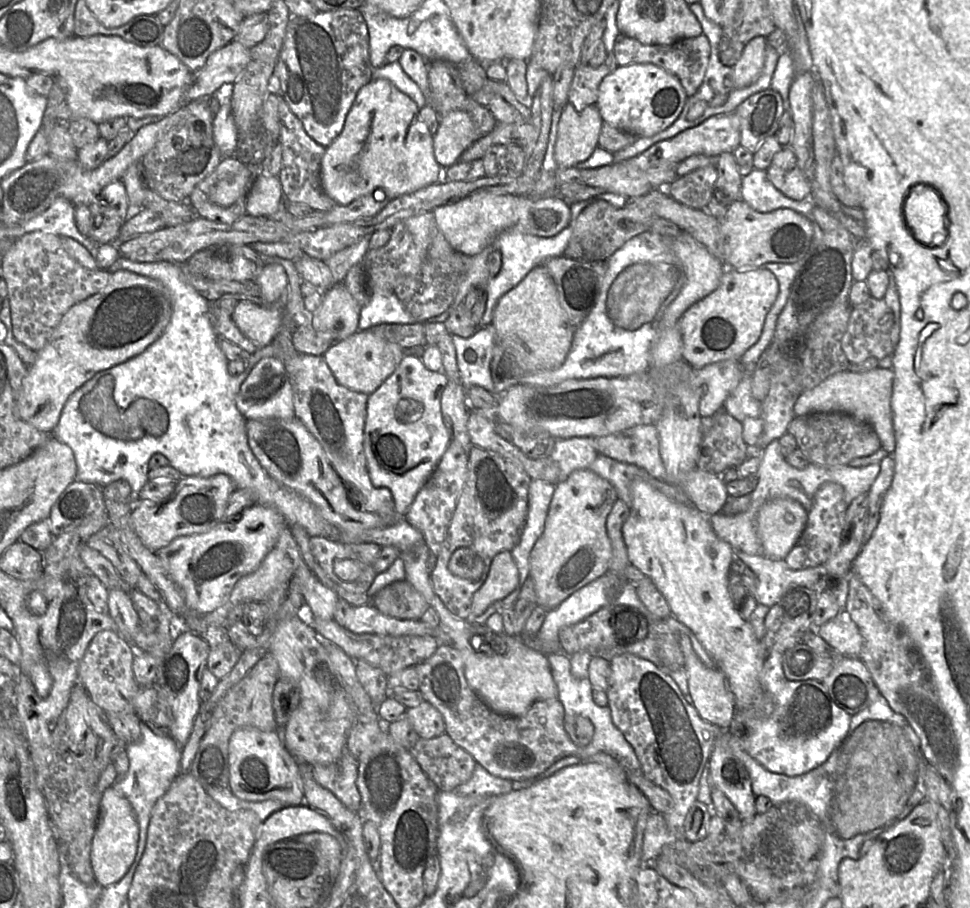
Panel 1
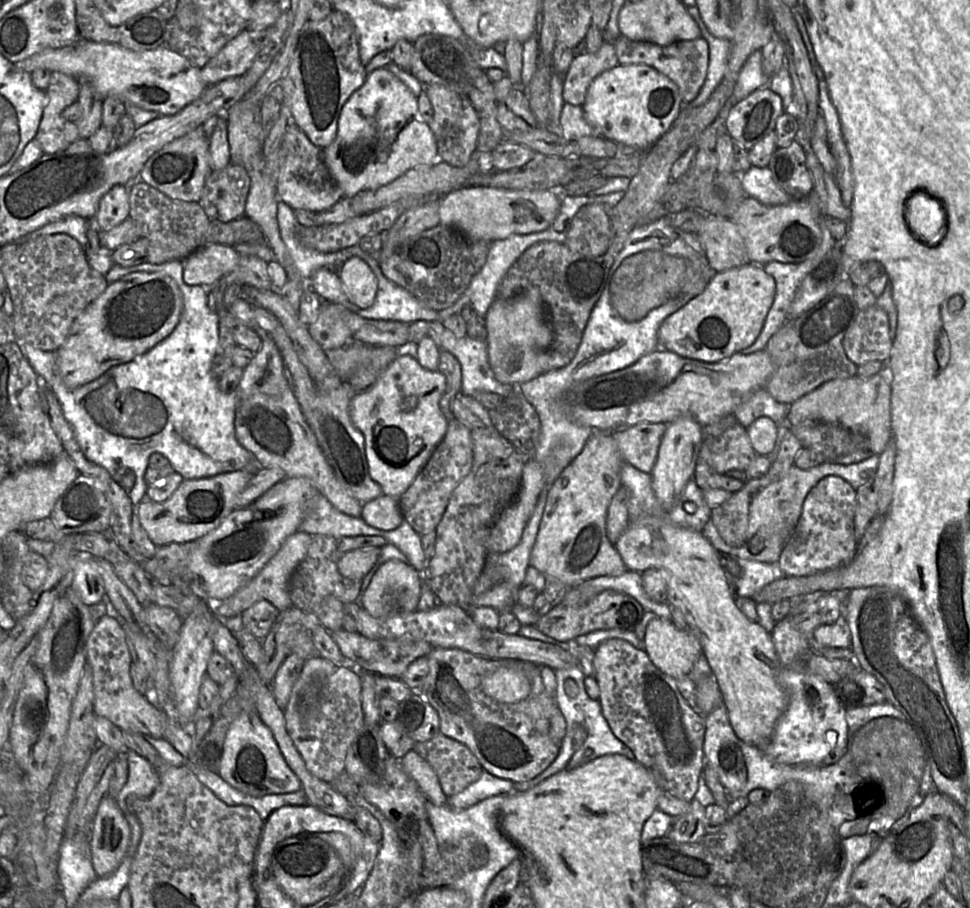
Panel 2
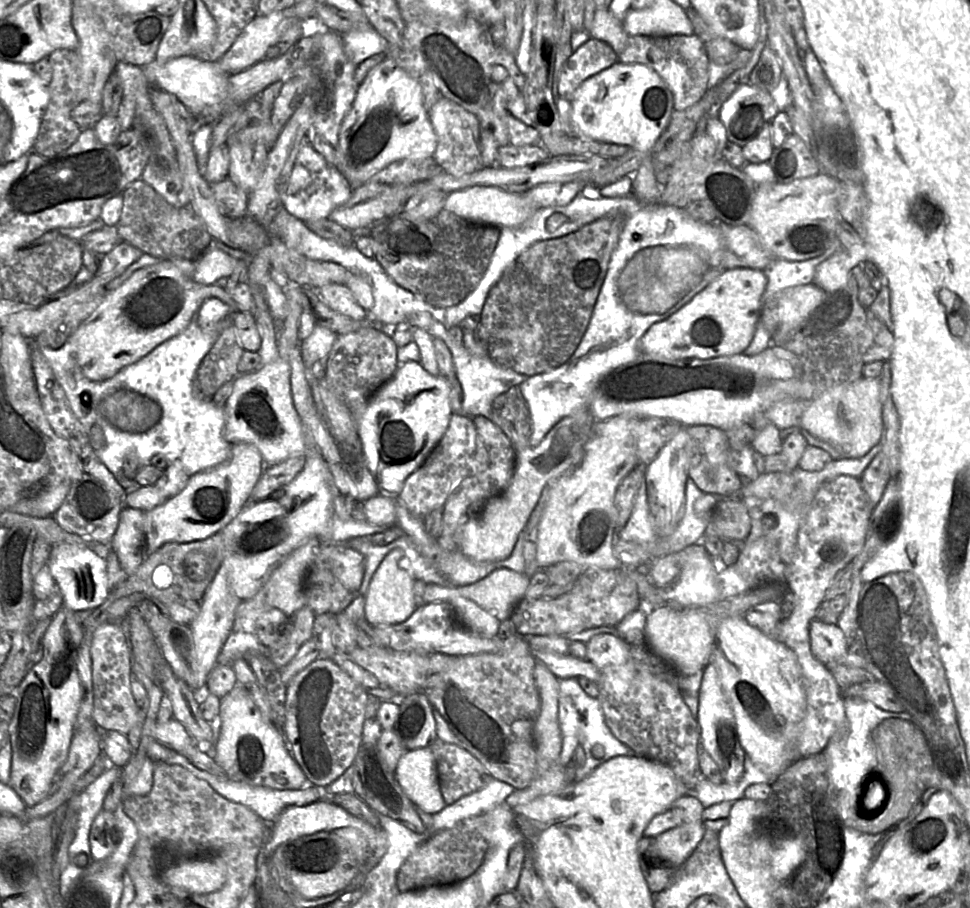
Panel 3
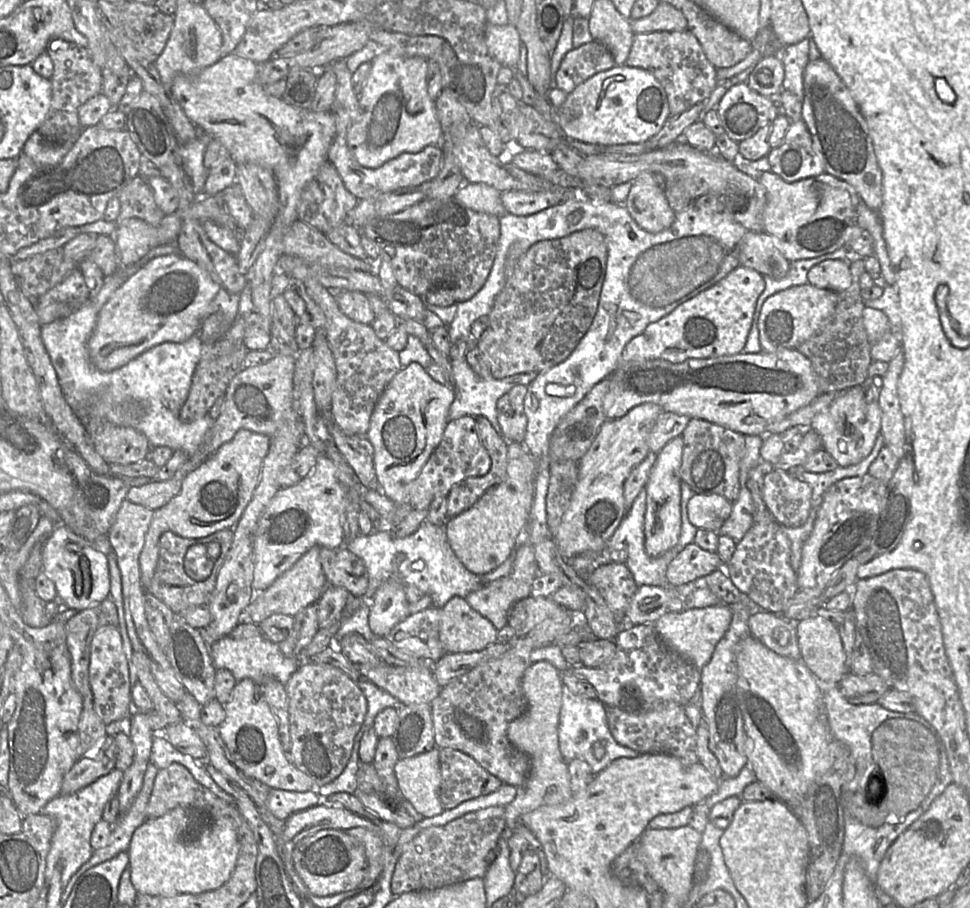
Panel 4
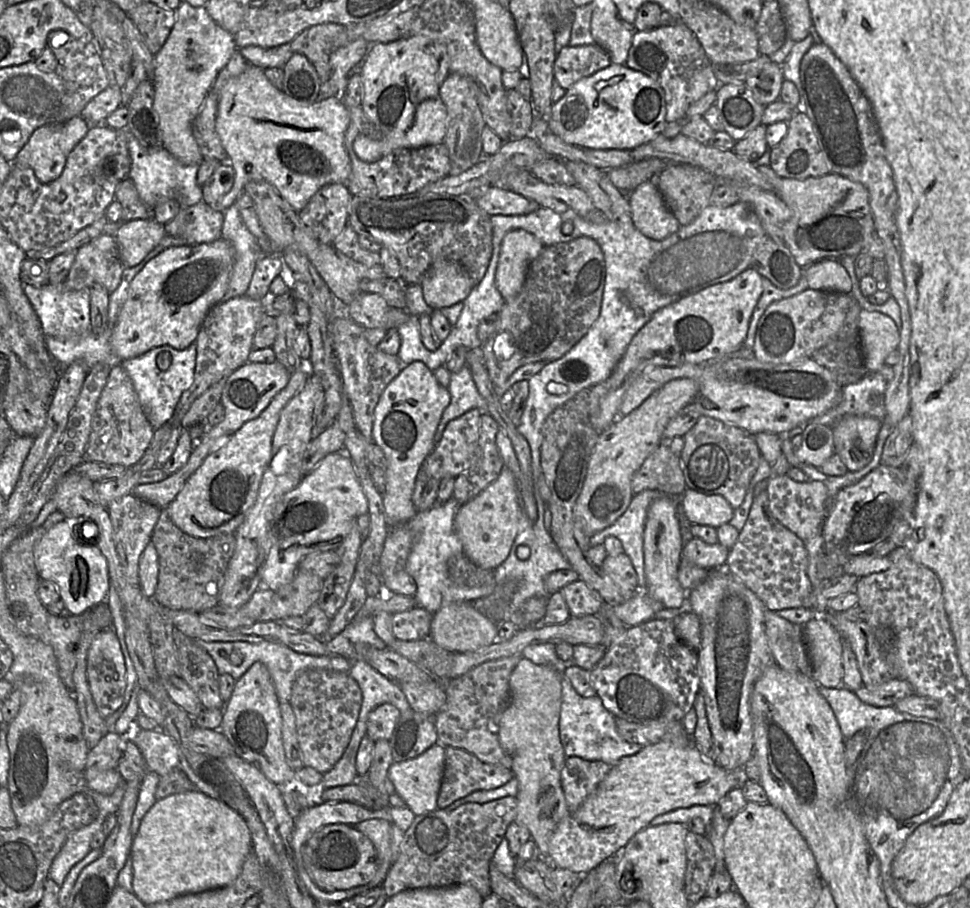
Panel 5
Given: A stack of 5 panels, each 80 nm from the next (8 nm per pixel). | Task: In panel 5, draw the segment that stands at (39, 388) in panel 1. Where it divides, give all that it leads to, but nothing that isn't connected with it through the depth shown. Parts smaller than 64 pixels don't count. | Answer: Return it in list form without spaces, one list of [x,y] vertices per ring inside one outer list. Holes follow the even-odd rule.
[[[224,238],[209,243],[171,246],[150,259],[130,283],[110,345],[118,361],[168,344],[185,349],[196,341],[208,311],[226,294],[235,261],[234,246]]]

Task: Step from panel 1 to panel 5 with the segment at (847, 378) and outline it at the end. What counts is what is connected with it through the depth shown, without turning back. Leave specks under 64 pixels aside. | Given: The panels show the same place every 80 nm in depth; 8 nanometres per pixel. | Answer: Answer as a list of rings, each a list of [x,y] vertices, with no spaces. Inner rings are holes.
[[[847,415],[832,426],[835,454],[849,471],[859,471],[873,458],[882,421],[874,417]]]

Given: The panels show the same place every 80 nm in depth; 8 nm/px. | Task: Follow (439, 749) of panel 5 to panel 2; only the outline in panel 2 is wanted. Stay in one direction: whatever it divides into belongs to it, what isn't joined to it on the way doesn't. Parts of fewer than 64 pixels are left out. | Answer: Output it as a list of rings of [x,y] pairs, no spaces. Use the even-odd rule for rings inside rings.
[[[414,750],[401,760],[405,772],[417,783],[427,801],[436,806],[448,805],[448,798],[443,793],[436,773],[430,764]]]

